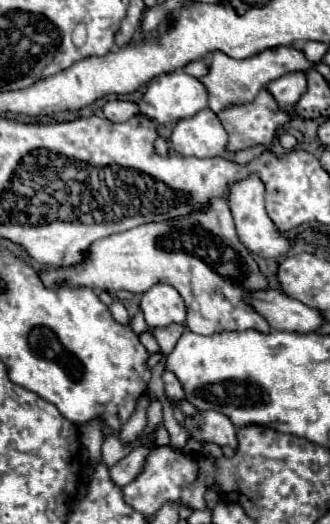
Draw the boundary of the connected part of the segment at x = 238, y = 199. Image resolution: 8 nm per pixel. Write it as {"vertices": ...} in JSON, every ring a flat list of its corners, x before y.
{"vertices":[[257,175,249,177,249,179,243,179,243,181,237,181,231,191,229,191,229,209,231,209,231,215,235,219,235,229,237,229,237,237,239,241,255,255,263,257,263,259,277,259,281,255,285,255,291,247,293,247,293,239,281,235,275,227,275,223,267,217,267,211,265,211,265,185,261,183,261,179]]}

